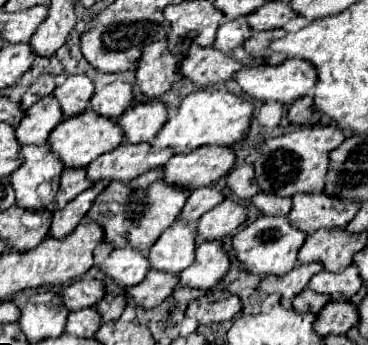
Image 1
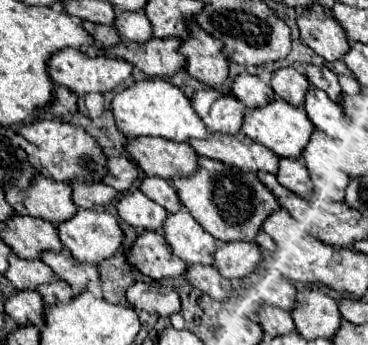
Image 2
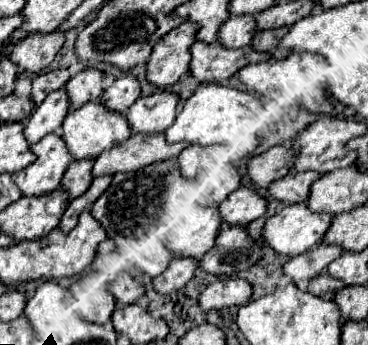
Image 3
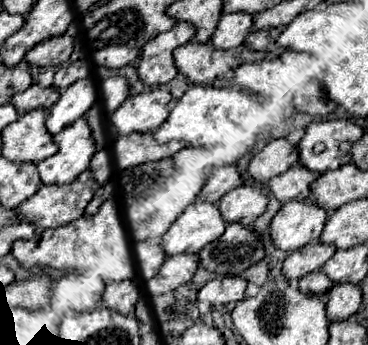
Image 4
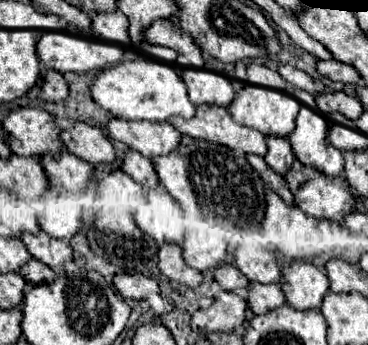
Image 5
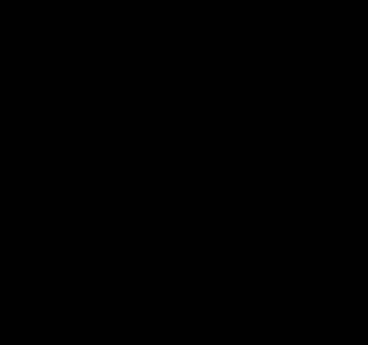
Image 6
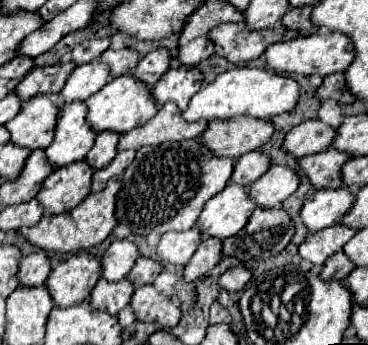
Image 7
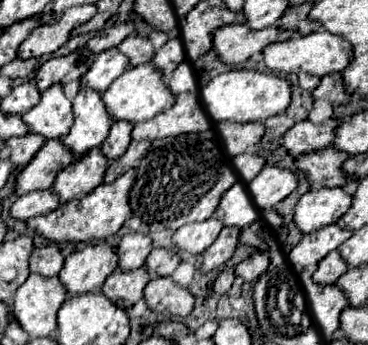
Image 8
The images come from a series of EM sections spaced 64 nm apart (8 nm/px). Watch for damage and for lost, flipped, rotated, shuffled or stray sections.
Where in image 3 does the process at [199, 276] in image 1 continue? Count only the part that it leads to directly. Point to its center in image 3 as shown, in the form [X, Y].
[234, 252]

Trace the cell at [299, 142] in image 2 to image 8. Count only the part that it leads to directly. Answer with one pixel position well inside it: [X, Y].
[140, 94]

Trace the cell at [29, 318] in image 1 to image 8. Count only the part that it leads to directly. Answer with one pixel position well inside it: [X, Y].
[86, 269]

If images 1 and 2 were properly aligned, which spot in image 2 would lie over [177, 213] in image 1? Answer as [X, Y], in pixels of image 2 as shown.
[193, 209]

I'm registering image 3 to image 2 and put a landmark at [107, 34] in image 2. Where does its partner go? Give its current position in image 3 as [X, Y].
[258, 42]

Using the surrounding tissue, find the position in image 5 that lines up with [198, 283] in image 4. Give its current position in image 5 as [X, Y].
[162, 282]

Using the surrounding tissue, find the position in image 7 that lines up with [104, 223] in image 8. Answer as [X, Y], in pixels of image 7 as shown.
[96, 227]

